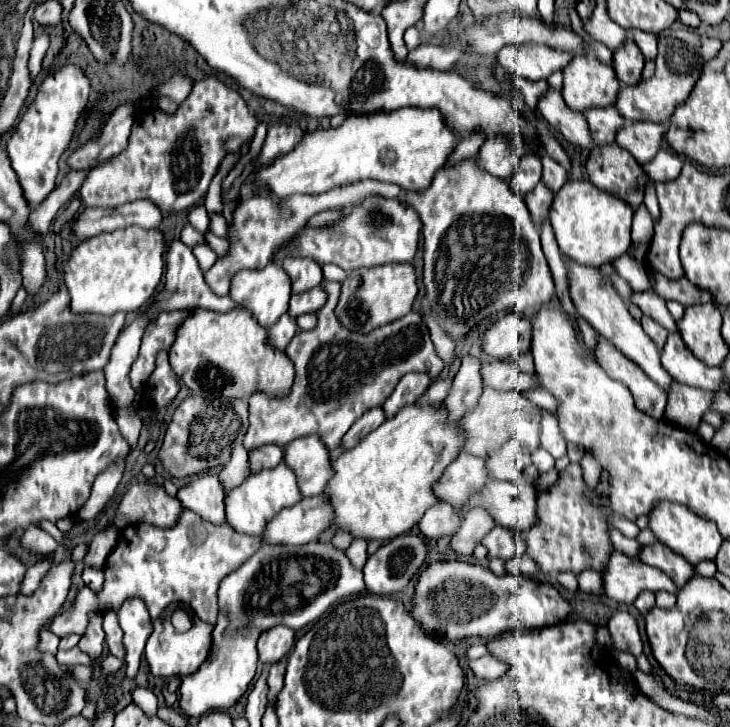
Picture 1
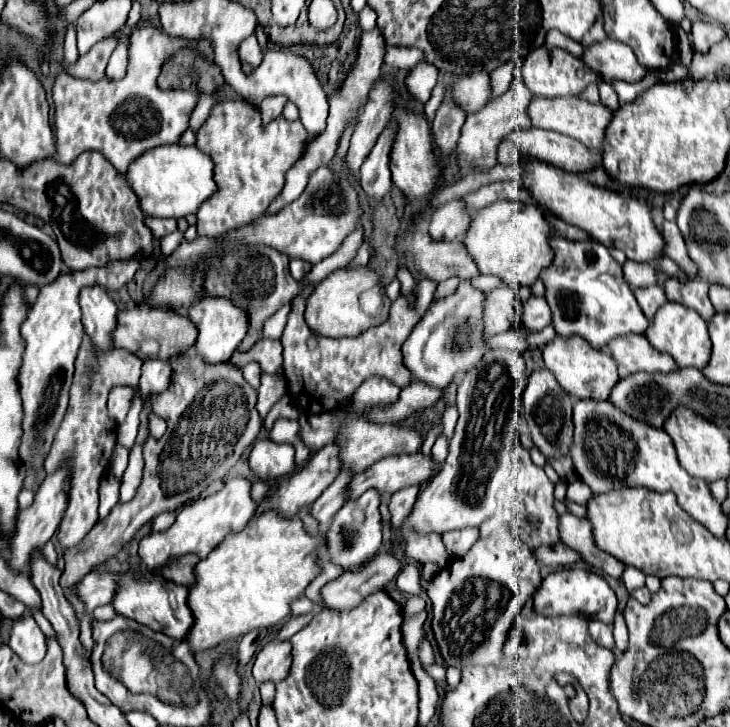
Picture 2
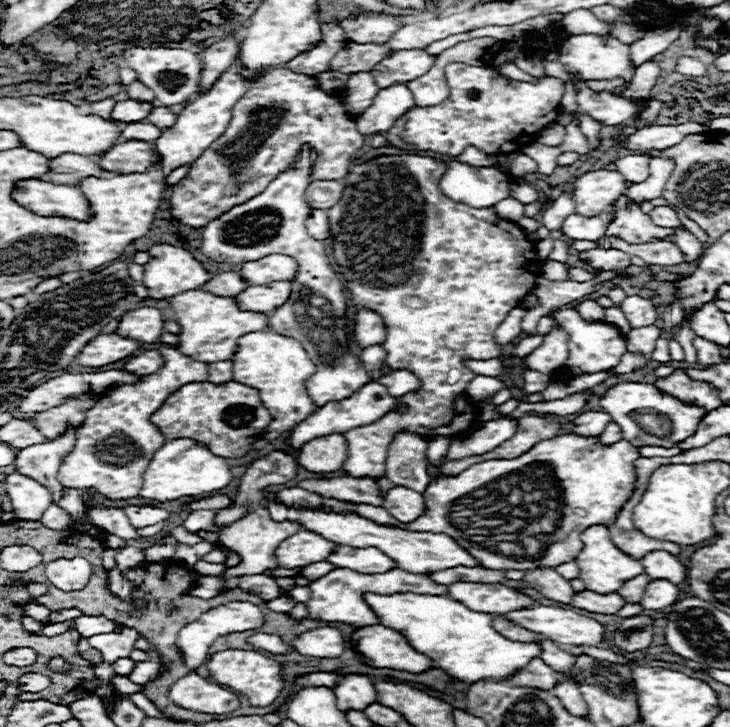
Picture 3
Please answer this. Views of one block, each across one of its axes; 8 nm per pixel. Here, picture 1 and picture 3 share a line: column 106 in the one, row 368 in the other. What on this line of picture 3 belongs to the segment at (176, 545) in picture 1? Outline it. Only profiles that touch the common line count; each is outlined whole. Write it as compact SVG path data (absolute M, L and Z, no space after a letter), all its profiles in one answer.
M560 310L556 314L556 320L568 330L570 342L568 342L568 360L552 378L570 380L570 376L578 376L578 374L606 372L606 370L612 370L620 362L620 358L626 354L626 338L612 324L586 322L576 310Z

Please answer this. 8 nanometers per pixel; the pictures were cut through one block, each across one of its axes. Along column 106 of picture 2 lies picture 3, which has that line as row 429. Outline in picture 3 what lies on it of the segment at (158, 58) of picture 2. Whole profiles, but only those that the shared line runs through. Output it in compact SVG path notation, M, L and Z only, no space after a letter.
M162 346L160 352L164 366L158 372L144 376L138 384L124 384L106 390L98 398L98 404L86 412L86 420L76 432L74 450L66 456L58 472L58 482L64 488L96 488L112 500L134 498L140 494L142 474L154 452L164 444L162 432L150 422L152 412L158 410L164 400L184 384L208 380L208 364L190 360L172 346Z

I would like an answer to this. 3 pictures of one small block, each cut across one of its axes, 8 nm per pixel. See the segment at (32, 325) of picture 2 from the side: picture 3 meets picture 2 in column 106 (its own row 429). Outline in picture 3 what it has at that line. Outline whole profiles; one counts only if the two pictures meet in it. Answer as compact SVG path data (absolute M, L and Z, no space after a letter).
M272 330L250 332L238 340L238 350L234 352L232 362L234 362L234 380L256 388L264 406L272 414L272 424L266 426L262 438L266 440L280 438L284 432L294 428L298 422L302 422L316 410L304 386L306 378L314 374L316 366L298 340L276 334Z

